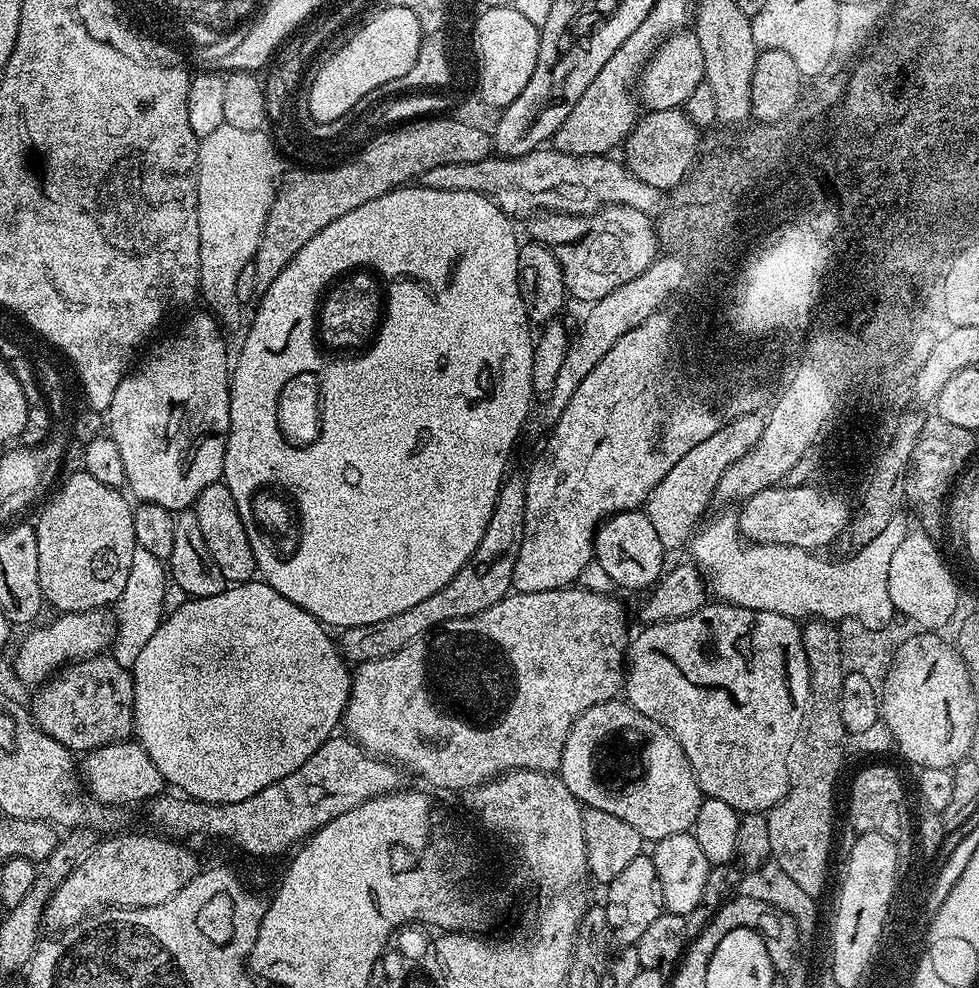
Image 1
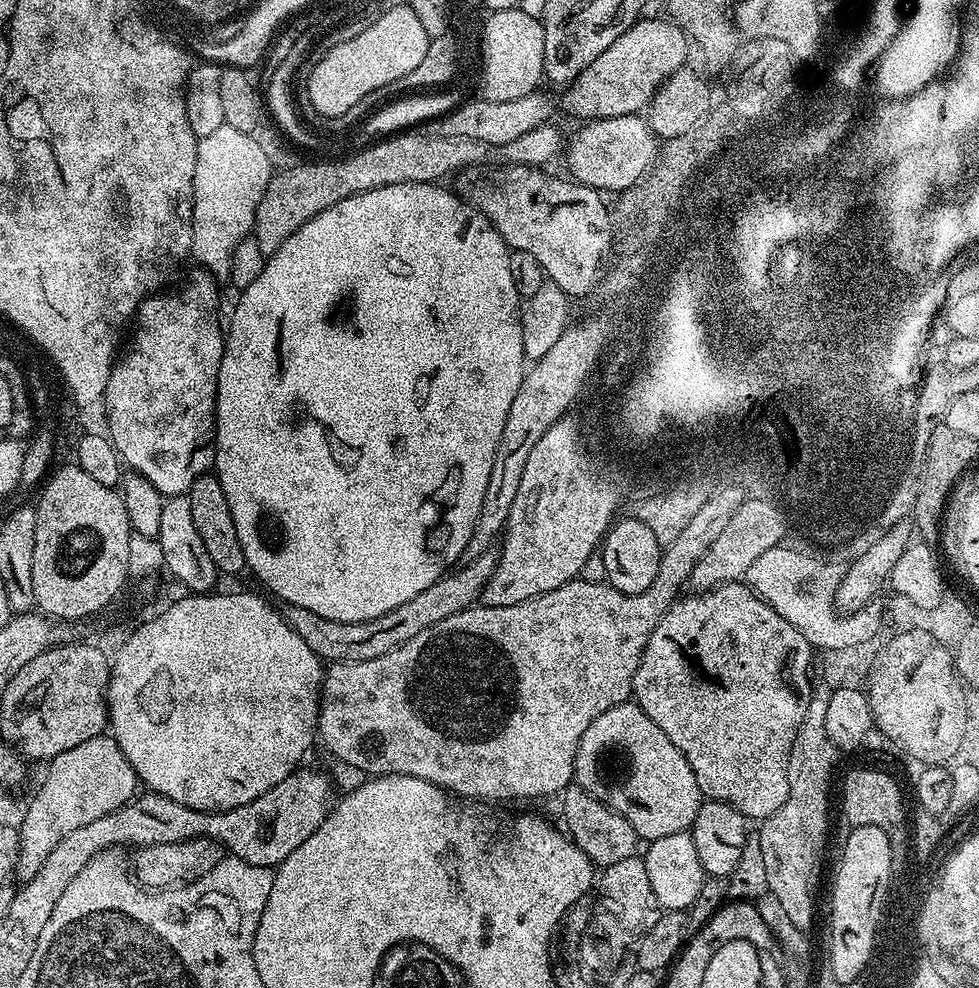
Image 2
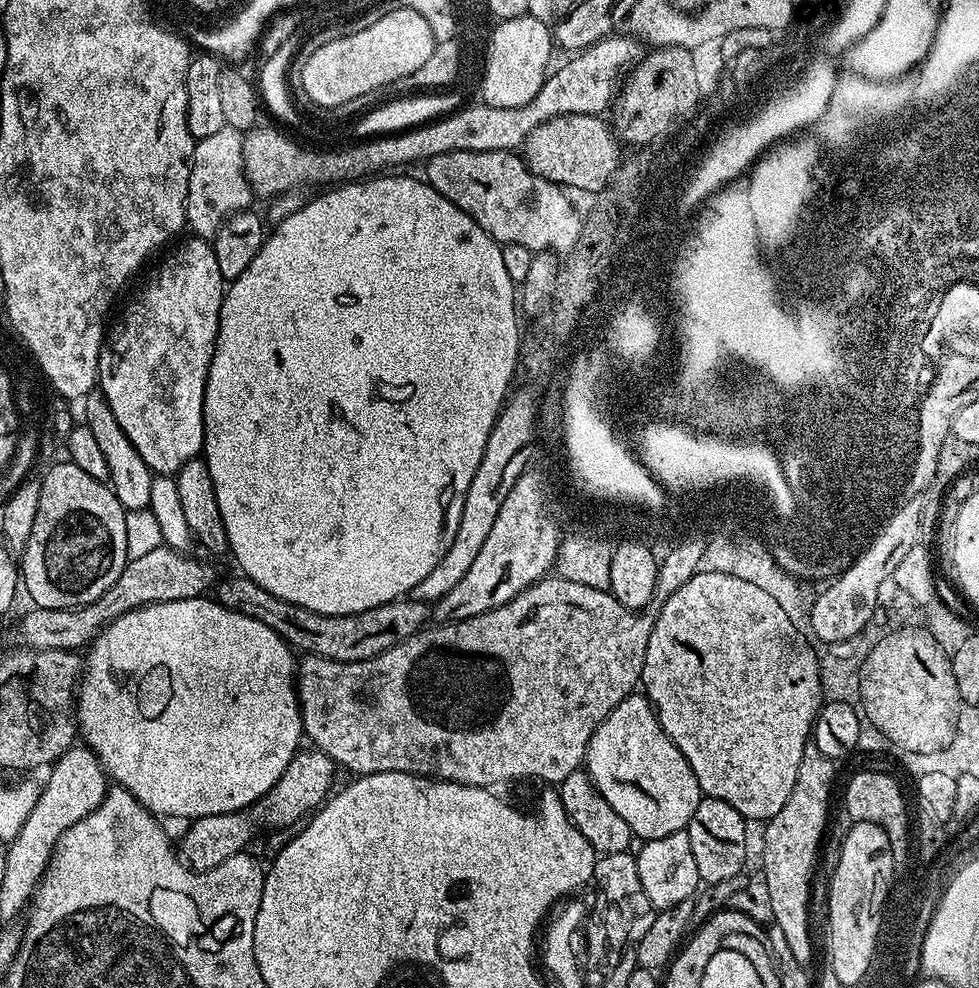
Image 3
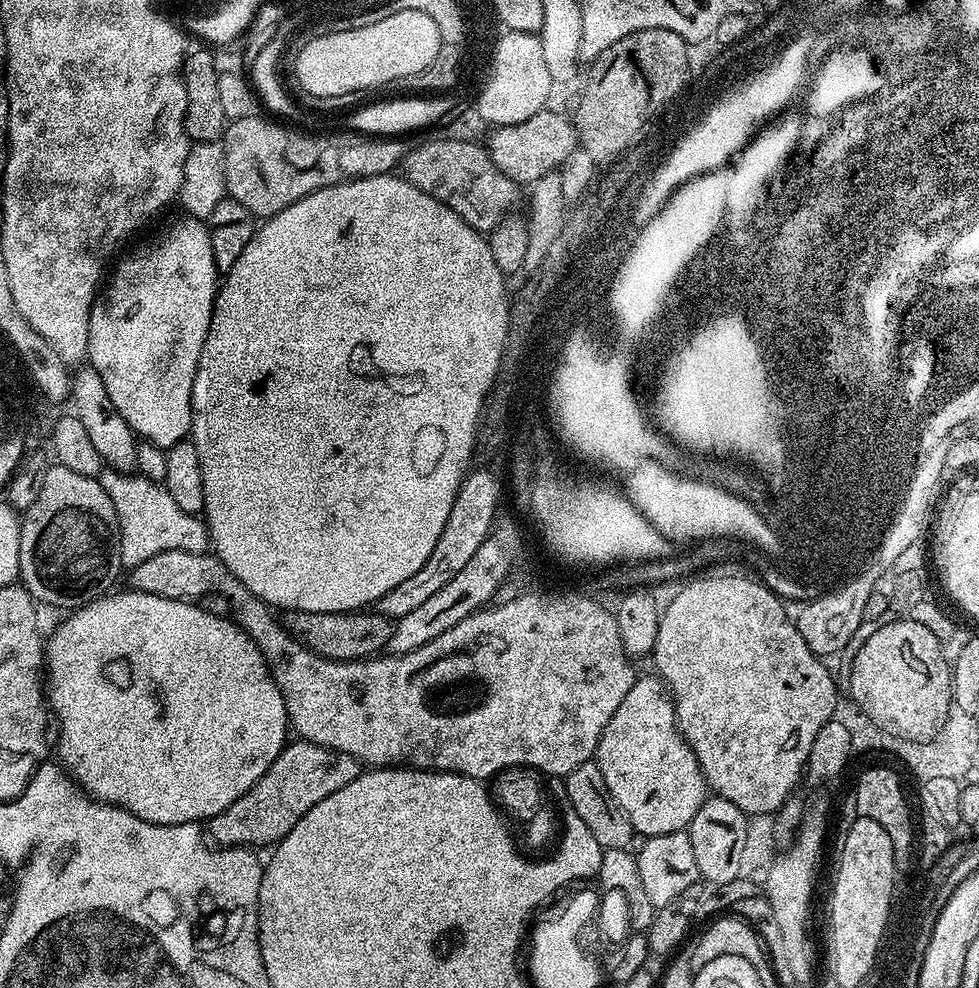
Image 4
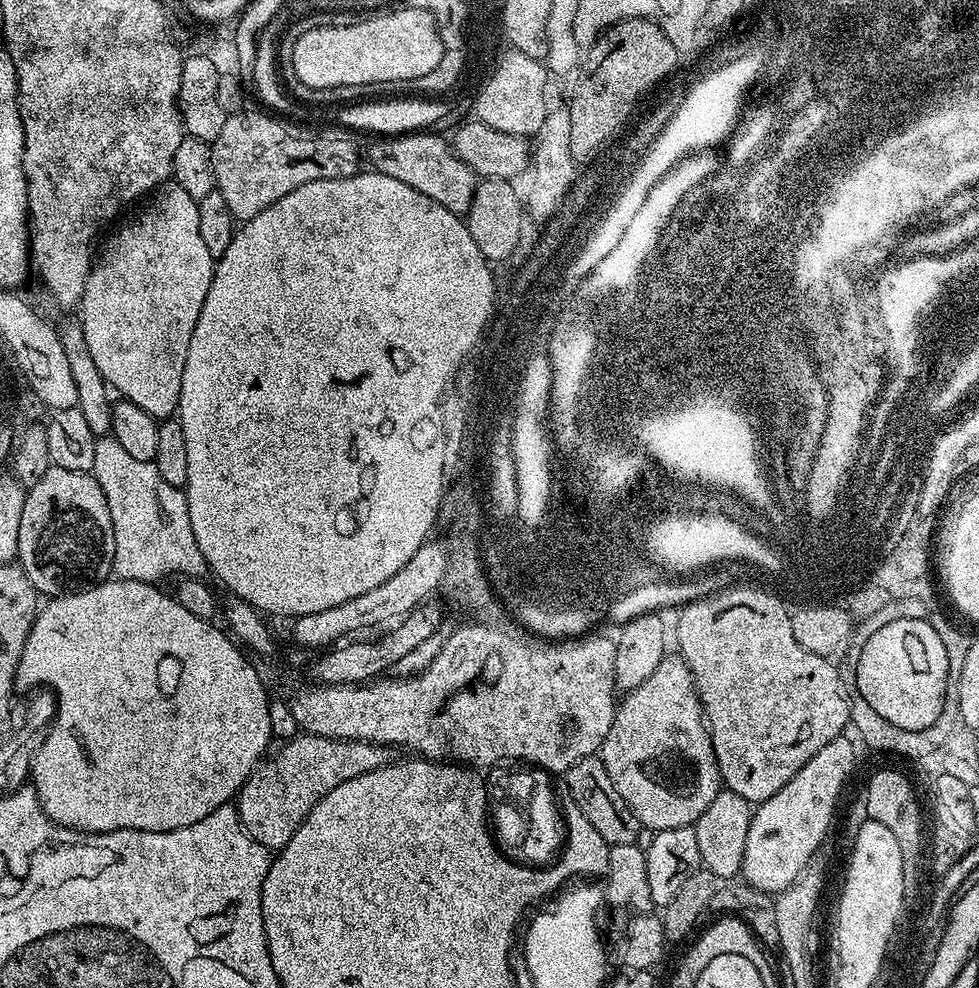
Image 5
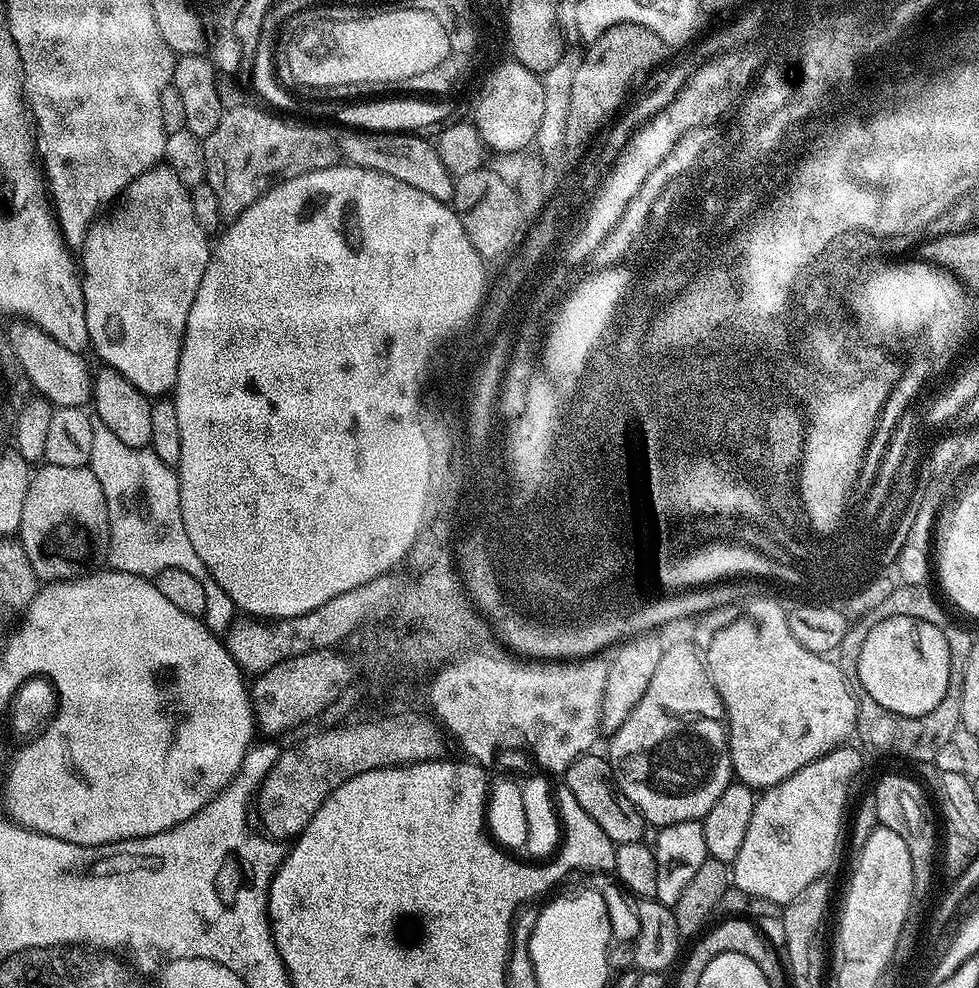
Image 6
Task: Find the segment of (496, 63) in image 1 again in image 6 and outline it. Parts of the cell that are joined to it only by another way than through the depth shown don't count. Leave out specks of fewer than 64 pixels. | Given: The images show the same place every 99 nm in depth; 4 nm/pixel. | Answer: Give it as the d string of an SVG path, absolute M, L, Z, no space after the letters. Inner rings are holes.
M511 66L496 69L489 76L491 91L487 100L483 104L474 104L474 123L478 134L484 140L485 149L523 153L533 143L542 122L544 81L535 72Z

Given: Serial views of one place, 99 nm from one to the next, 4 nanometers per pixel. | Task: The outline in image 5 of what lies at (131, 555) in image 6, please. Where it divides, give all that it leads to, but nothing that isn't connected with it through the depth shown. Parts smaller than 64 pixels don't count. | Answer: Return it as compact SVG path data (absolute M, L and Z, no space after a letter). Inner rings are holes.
M105 434L94 446L91 473L106 494L106 506L110 506L110 522L114 522L112 571L119 579L156 584L171 572L188 578L209 575L208 563L194 542L194 530L190 530L185 489L170 486L153 461L134 458L112 435Z

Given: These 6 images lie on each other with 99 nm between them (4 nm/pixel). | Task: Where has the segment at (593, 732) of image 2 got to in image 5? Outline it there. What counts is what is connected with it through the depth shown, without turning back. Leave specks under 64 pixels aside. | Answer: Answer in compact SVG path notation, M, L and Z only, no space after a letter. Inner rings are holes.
M665 655L664 660L658 662L658 670L654 670L642 686L631 689L625 696L628 697L619 701L610 734L606 734L600 743L598 755L606 766L606 774L610 774L618 794L626 798L630 810L645 829L652 828L651 831L657 833L678 826L695 825L702 810L706 810L722 790L722 781L712 736L708 733L704 709L700 707L700 696L696 693L696 683L692 681L688 665L679 655Z

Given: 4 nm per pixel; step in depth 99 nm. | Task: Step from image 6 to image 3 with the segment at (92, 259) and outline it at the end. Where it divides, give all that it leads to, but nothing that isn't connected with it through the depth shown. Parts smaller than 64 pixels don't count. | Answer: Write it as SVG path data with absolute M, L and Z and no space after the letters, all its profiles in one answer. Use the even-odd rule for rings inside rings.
M204 238L191 239L179 241L181 244L157 266L156 273L141 286L140 293L121 310L120 321L113 328L111 325L107 329L106 342L101 346L100 357L98 358L99 391L104 393L110 410L114 410L114 418L118 418L118 426L122 426L122 430L126 430L126 438L130 438L130 442L134 442L134 450L138 450L138 454L142 454L142 462L146 462L146 466L150 466L153 474L162 476L170 476L179 472L182 466L186 466L186 462L197 459L204 451L204 391L206 390L206 378L216 345L220 311L226 291L226 281L222 270L218 270L218 258L214 258L211 243Z

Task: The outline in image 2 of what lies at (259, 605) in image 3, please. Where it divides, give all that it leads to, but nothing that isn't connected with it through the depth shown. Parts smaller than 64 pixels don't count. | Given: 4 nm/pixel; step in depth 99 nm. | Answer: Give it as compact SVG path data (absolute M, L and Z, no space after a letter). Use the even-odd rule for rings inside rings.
M495 551L483 552L478 558L463 563L462 568L457 567L441 576L438 582L434 582L434 586L426 586L422 594L414 594L410 602L402 602L402 606L390 610L390 614L382 614L366 622L334 622L330 618L322 618L322 614L314 614L314 610L293 604L284 604L282 615L290 630L294 630L294 634L298 634L298 638L302 638L302 642L306 642L306 646L310 646L310 650L314 650L321 661L353 664L366 662L370 658L382 658L382 654L390 654L390 650L410 642L414 634L422 634L422 630L475 605L496 569L496 557Z

